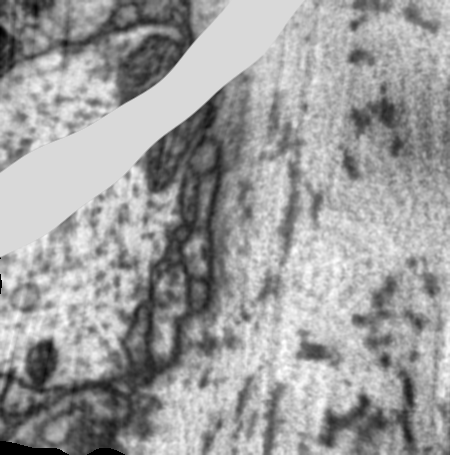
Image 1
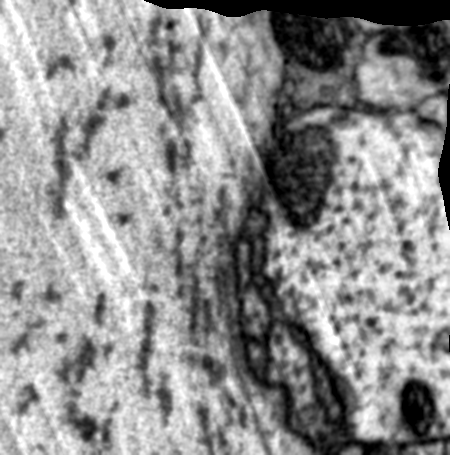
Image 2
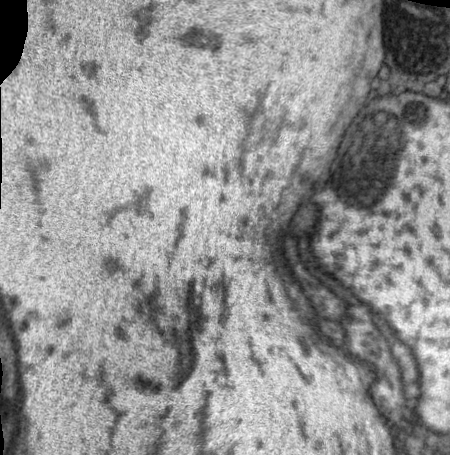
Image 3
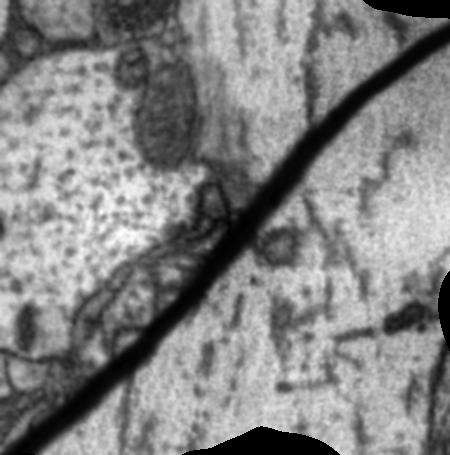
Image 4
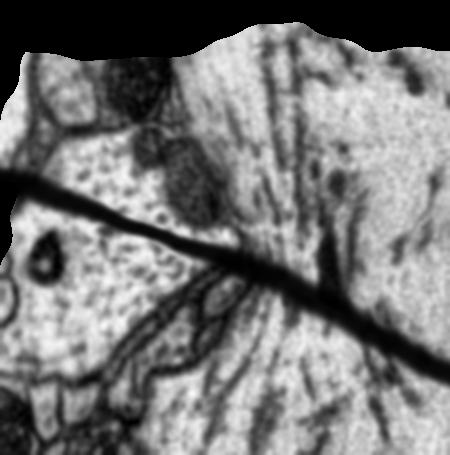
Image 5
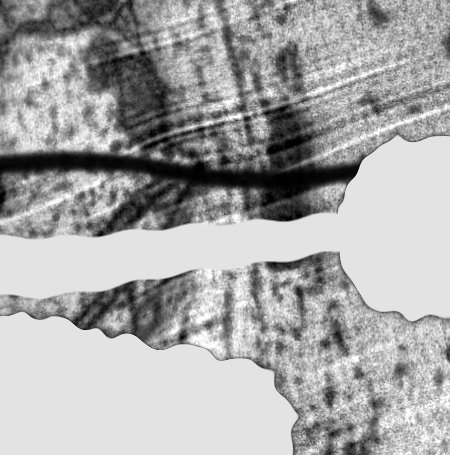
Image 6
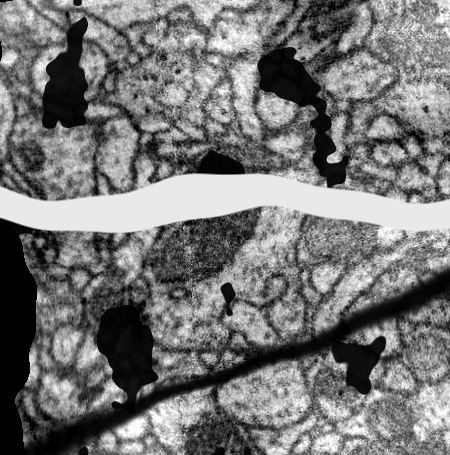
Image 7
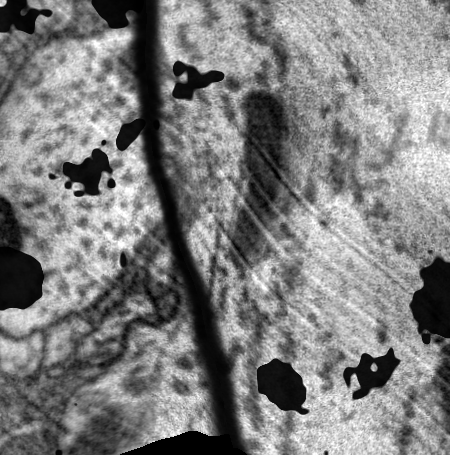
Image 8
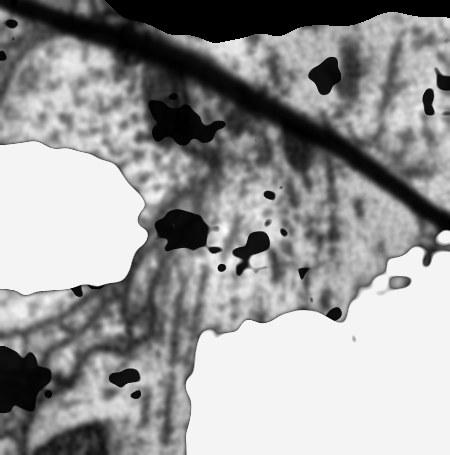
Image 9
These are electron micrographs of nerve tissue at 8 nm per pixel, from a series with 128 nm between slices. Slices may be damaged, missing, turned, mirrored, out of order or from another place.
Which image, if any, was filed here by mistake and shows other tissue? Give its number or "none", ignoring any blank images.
7

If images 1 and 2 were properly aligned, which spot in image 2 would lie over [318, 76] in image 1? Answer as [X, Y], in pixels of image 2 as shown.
[165, 140]

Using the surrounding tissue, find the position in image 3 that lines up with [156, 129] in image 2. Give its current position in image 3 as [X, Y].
[238, 89]

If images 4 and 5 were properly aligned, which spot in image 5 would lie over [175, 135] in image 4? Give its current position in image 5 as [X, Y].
[199, 199]

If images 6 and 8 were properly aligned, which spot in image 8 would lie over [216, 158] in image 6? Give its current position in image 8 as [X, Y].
[193, 159]

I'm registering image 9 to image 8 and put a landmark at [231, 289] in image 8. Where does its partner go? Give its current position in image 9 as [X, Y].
[275, 291]

